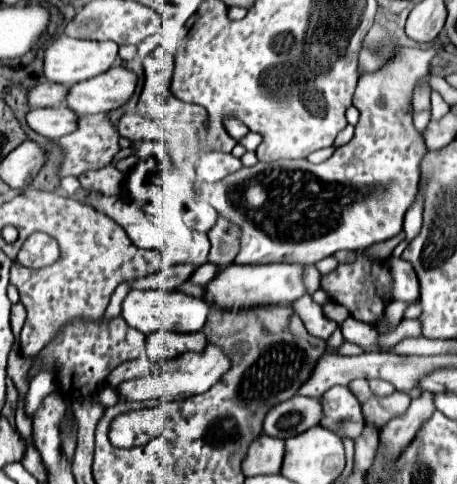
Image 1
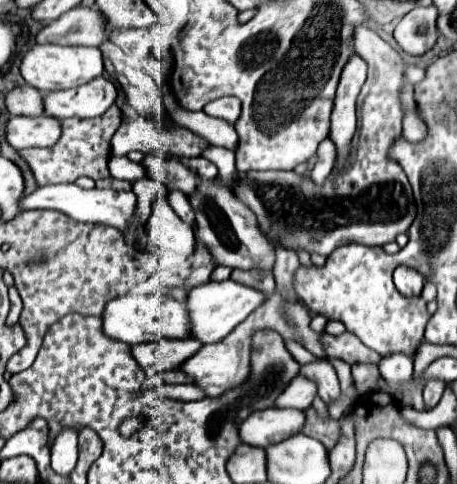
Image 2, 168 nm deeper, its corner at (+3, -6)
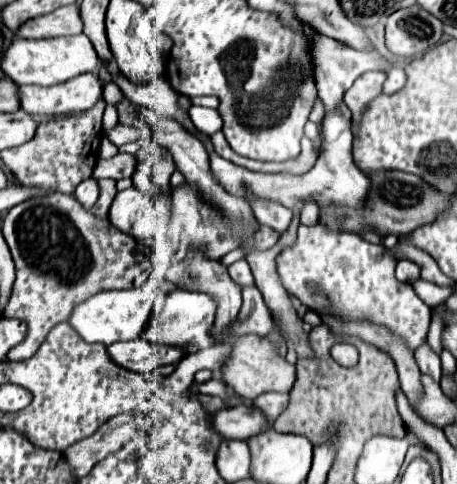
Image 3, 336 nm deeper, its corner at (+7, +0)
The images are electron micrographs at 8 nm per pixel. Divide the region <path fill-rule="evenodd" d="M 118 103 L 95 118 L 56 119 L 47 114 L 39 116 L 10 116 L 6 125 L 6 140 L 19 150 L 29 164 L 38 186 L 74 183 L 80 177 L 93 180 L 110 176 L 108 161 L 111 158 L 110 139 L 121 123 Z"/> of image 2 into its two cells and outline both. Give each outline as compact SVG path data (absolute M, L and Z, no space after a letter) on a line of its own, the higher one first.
M116 103L109 107L100 117L62 120L61 138L52 147L19 150L20 156L33 171L38 186L74 183L80 177L99 180L110 176L108 171L108 161L112 155L110 139L121 123L121 110L118 105Z
M47 114L10 116L6 125L6 140L17 150L47 148L61 138L62 120Z

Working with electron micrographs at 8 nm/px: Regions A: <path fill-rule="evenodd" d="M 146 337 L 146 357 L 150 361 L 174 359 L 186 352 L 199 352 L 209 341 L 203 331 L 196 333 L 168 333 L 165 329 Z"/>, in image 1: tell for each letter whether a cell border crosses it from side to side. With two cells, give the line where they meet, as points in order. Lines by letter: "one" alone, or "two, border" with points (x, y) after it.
A: one

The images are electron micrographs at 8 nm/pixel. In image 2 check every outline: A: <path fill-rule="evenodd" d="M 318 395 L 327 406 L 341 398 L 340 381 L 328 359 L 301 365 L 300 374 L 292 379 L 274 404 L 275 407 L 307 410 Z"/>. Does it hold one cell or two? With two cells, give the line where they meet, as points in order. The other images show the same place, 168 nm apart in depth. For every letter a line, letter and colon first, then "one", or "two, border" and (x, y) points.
A: two, border (300, 374), (302, 373), (316, 384), (318, 394)

